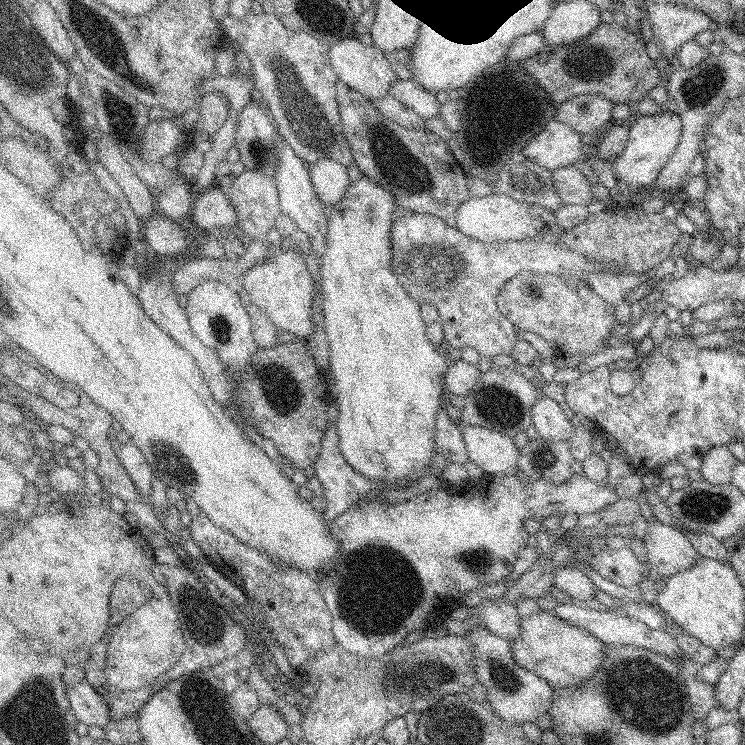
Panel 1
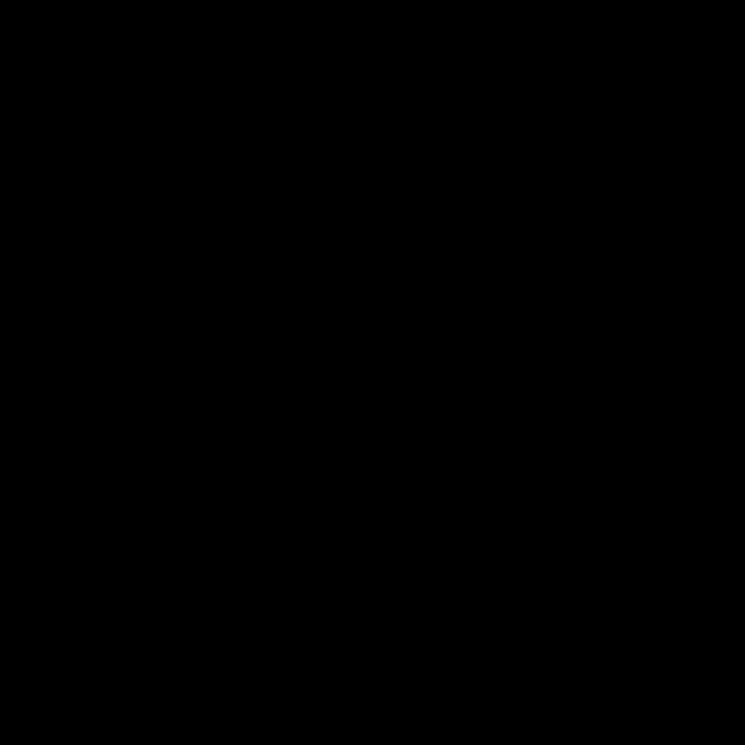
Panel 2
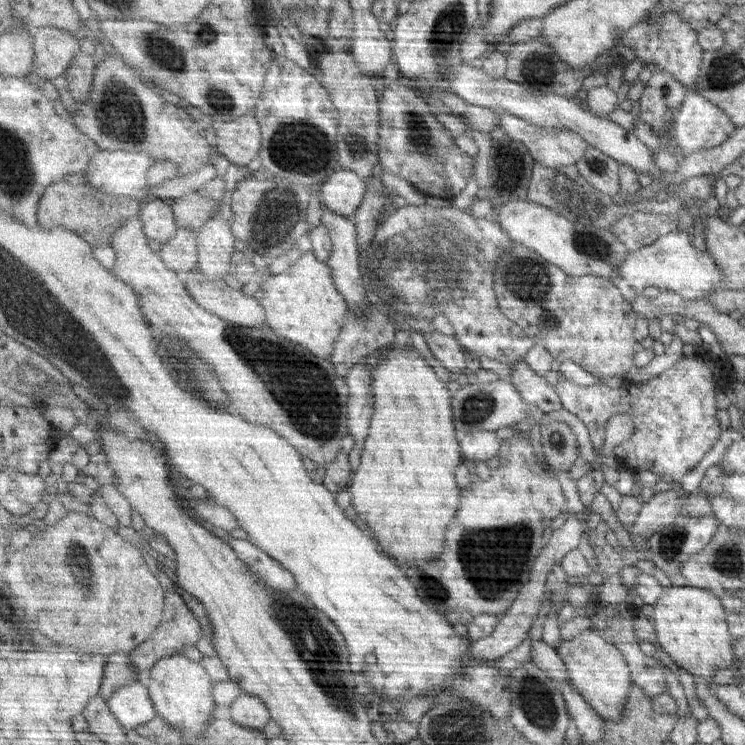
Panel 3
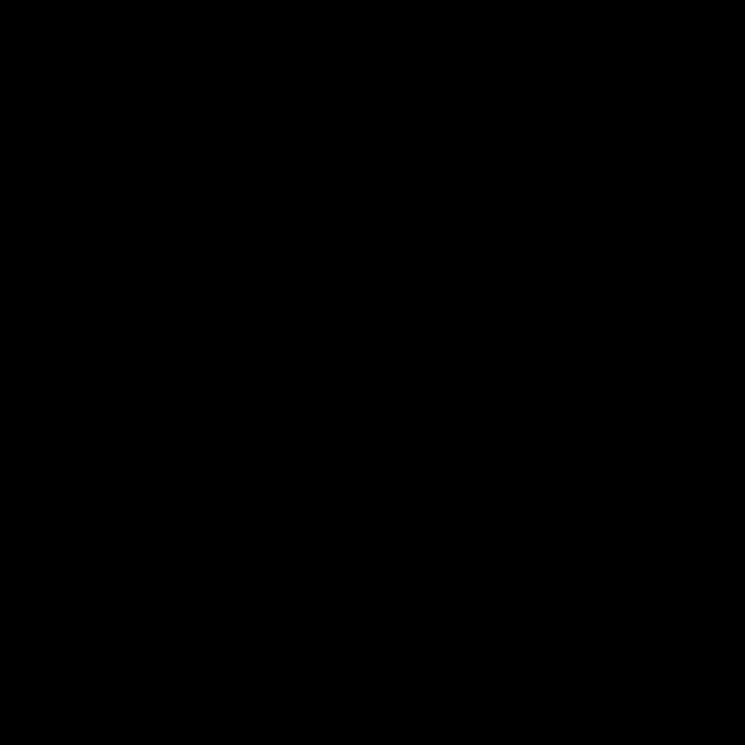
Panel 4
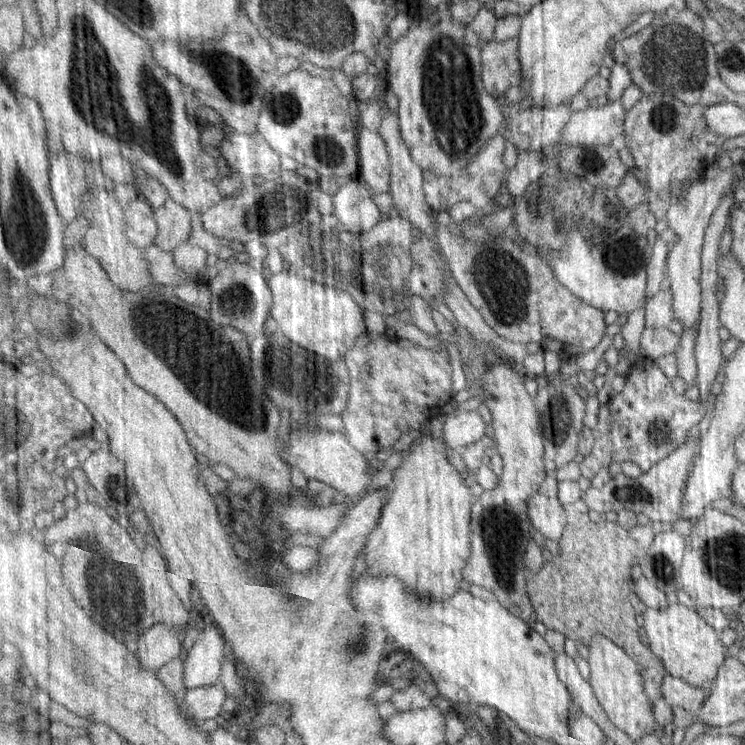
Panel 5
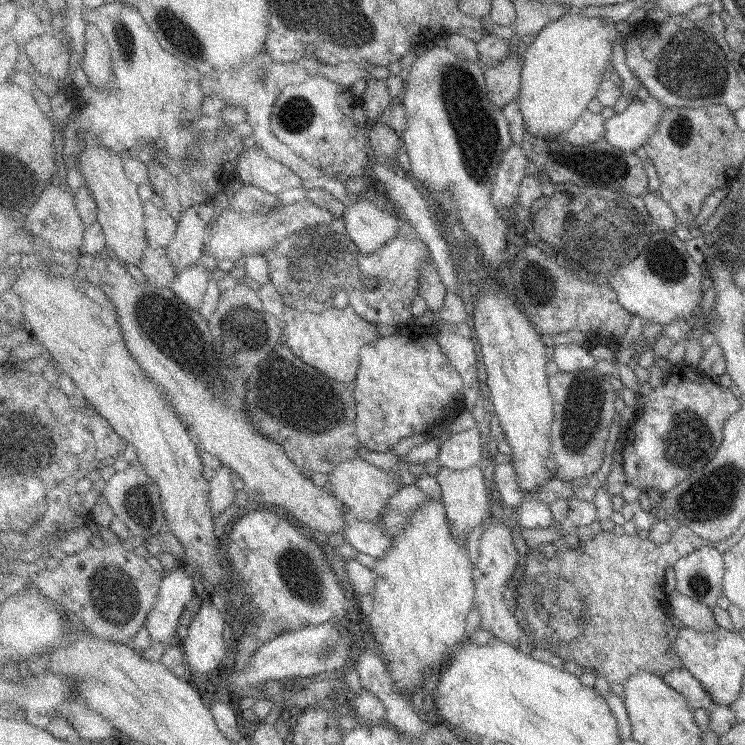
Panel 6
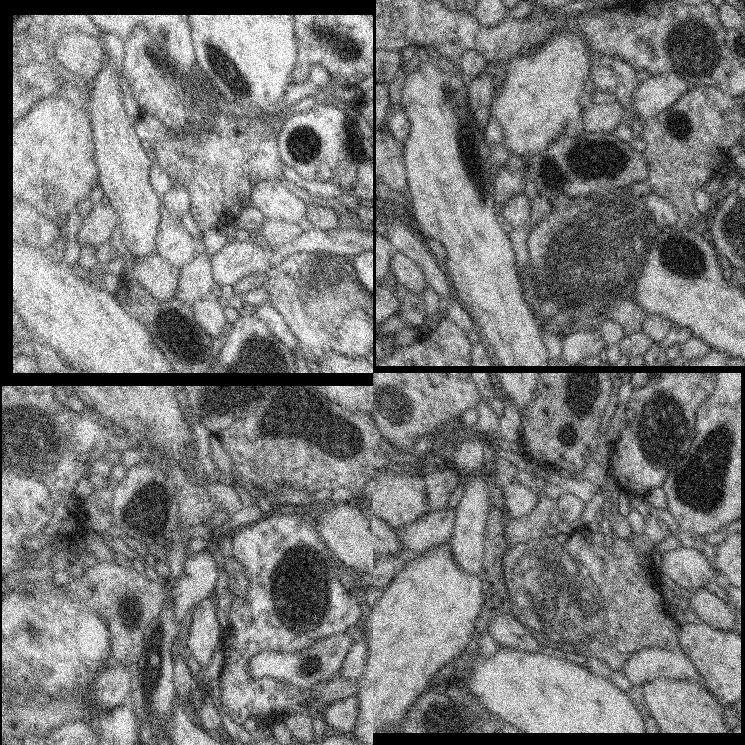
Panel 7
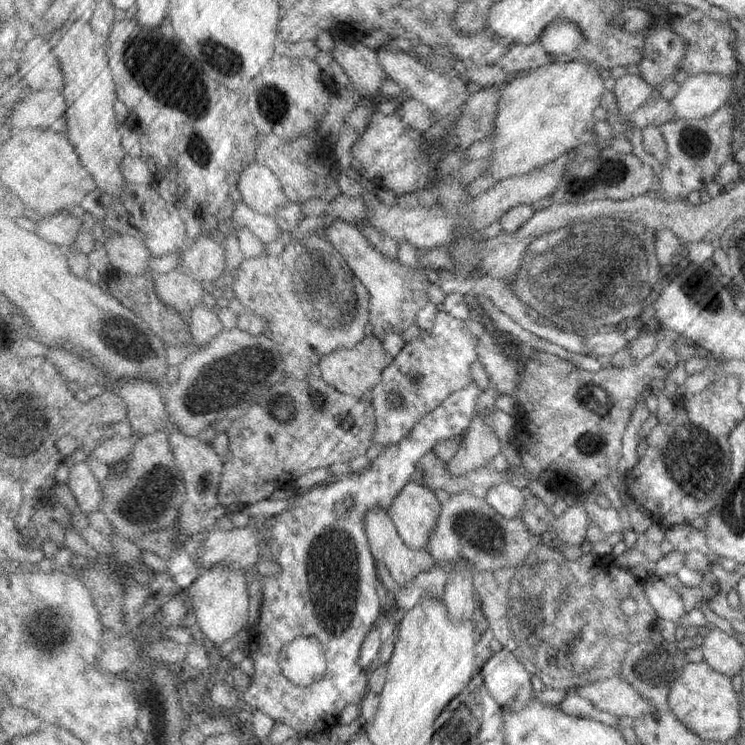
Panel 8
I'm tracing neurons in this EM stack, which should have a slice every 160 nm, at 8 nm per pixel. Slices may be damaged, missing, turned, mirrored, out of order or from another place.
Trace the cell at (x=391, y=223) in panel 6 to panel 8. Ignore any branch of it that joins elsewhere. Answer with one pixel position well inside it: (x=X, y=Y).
(x=398, y=295)

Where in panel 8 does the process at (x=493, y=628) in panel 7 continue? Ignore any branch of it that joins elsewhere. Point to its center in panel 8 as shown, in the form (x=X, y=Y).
(x=505, y=679)

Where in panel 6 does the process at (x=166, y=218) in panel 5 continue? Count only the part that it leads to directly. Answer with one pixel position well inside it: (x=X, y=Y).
(x=189, y=247)

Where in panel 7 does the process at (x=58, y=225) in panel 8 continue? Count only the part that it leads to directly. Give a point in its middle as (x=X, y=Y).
(x=98, y=228)

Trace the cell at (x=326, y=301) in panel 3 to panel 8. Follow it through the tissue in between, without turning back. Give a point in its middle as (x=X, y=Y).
(x=356, y=372)

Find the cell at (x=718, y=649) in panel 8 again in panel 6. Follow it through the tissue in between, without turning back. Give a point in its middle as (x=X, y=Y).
(x=699, y=617)

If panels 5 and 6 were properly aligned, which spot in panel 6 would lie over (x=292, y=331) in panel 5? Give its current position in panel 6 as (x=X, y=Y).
(x=295, y=351)

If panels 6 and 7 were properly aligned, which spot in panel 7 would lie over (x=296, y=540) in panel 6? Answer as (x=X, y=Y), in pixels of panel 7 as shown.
(x=293, y=554)

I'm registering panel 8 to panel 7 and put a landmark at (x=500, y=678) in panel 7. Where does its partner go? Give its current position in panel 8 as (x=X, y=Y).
(x=488, y=704)

